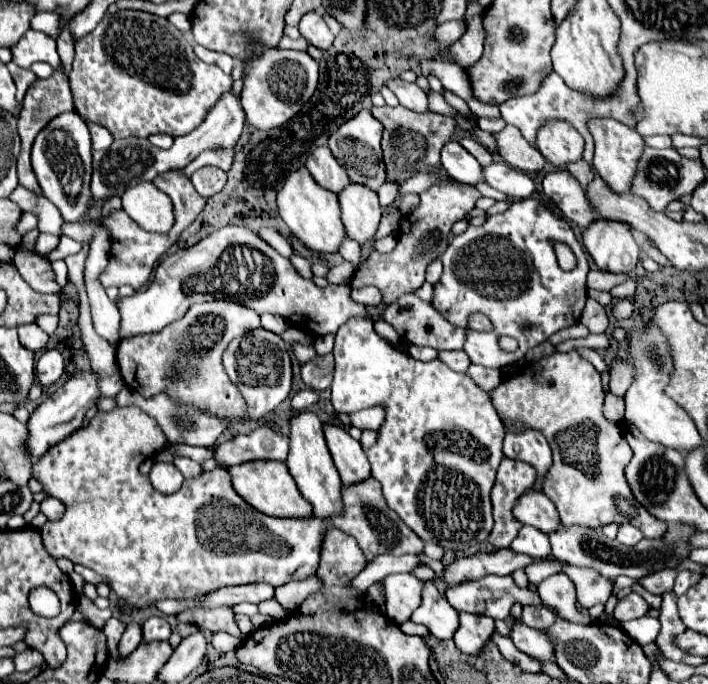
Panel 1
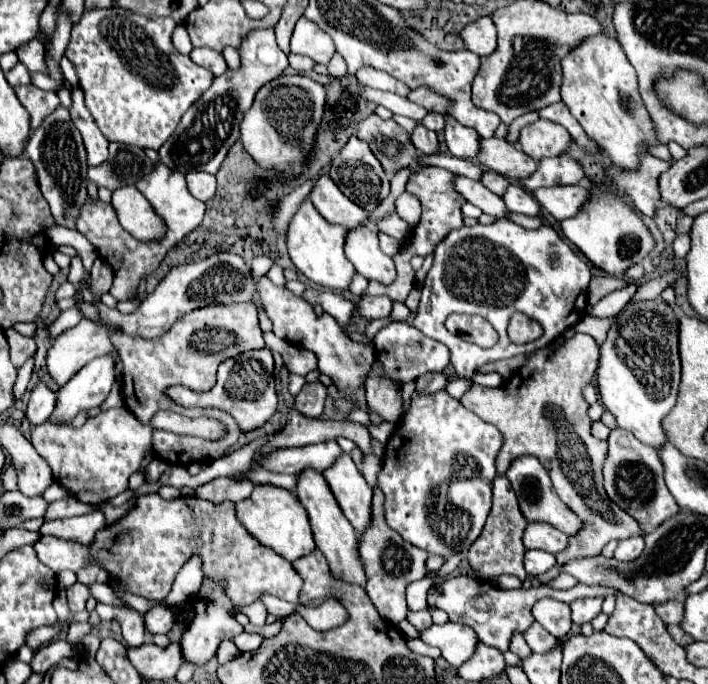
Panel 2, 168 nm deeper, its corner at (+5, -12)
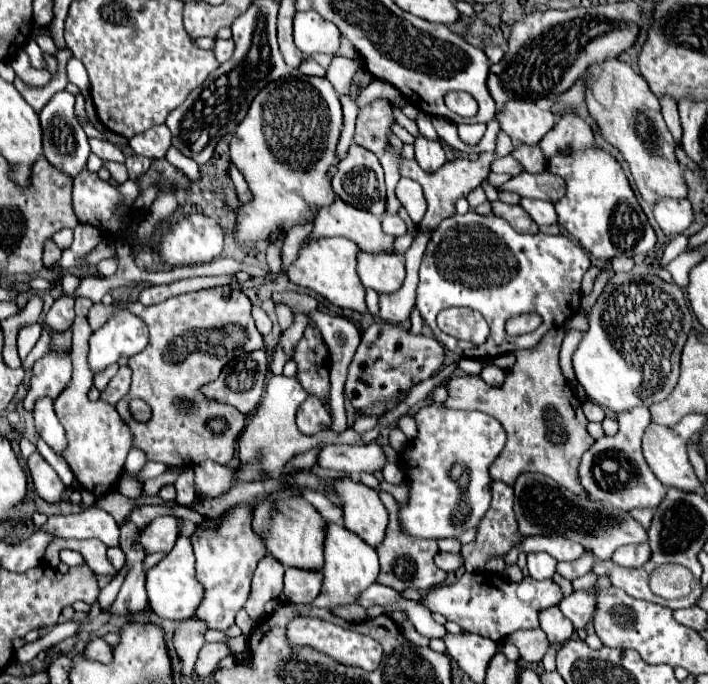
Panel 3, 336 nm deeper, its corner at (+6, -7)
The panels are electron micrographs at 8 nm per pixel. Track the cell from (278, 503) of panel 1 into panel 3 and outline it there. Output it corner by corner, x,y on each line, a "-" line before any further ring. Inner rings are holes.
288,499
284,503
260,503
254,511
254,531
260,531
266,537
268,553
284,567
322,571
326,519
306,499

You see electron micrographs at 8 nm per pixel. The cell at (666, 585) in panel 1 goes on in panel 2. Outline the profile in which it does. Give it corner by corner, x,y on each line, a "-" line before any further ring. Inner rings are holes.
667,600
663,604
653,604
653,608
665,624
679,624
679,620
683,616
683,604
679,600

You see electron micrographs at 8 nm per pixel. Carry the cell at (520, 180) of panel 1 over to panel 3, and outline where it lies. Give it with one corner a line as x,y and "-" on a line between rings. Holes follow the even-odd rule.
522,199
520,203
528,215
538,223
538,225
558,225
558,215
556,209
550,201
536,201
536,199

